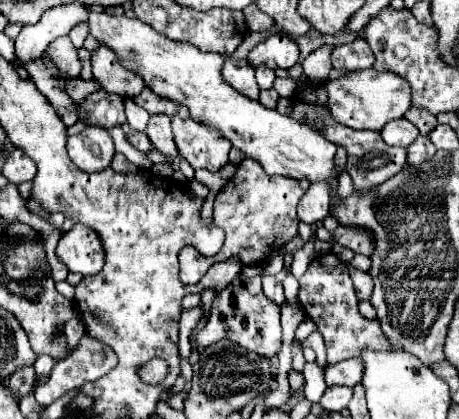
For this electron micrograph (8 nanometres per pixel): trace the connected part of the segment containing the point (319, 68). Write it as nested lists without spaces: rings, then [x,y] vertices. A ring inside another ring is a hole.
[[[321,46],[319,50],[311,52],[303,62],[303,70],[305,70],[305,76],[315,80],[315,82],[325,82],[329,78],[329,70],[331,70],[331,46]]]

